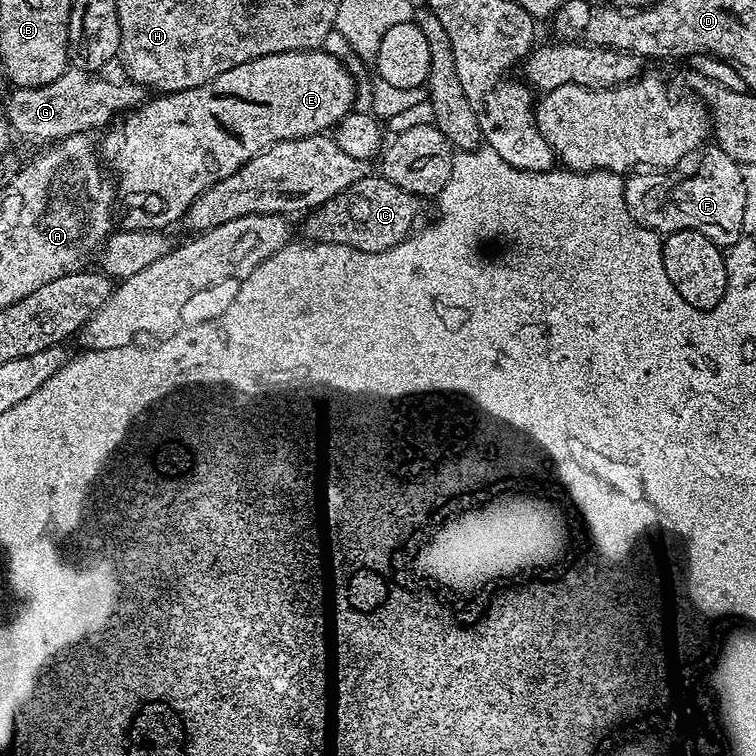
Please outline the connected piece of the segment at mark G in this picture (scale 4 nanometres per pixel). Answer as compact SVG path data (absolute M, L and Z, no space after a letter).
M73 67L54 82L36 88L16 88L12 92L4 105L9 128L19 137L48 140L44 142L81 135L100 126L107 127L119 114L139 107L146 98L146 90L140 84L106 82L103 77Z

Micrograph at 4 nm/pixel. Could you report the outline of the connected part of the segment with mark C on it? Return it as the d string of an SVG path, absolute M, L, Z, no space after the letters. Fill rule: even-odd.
M369 174L358 178L342 194L334 194L325 204L311 209L303 217L304 232L308 235L305 237L317 244L341 244L359 252L385 252L413 235L420 204L421 197L399 189L381 174Z

